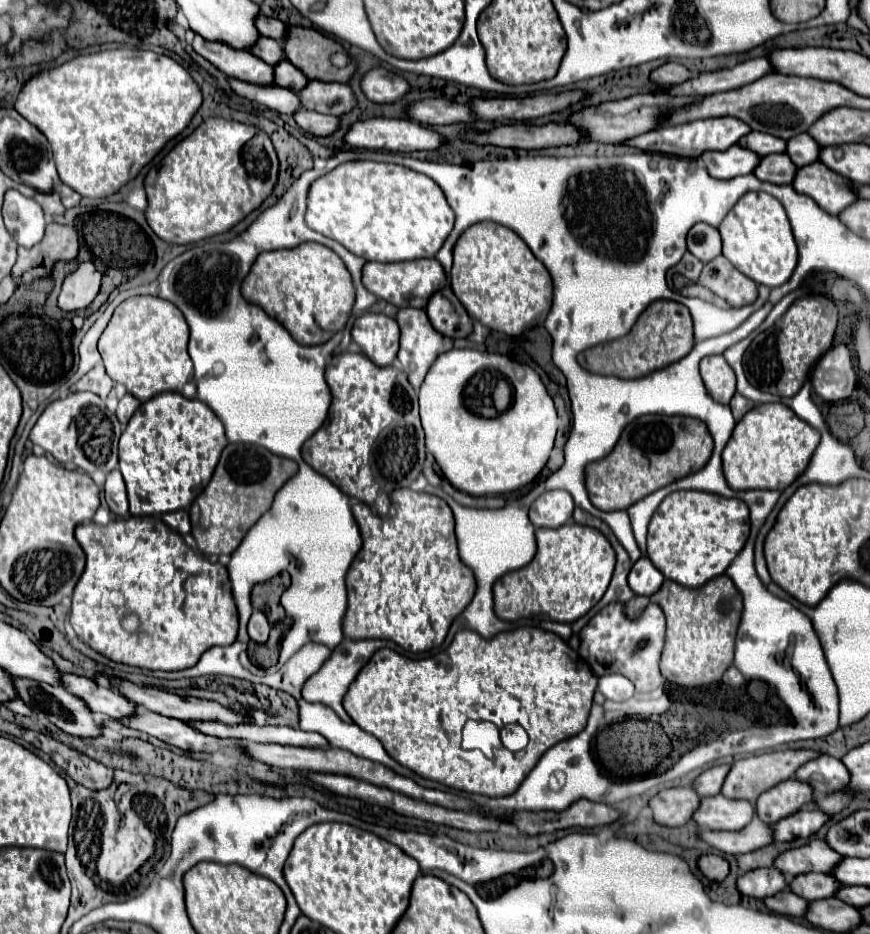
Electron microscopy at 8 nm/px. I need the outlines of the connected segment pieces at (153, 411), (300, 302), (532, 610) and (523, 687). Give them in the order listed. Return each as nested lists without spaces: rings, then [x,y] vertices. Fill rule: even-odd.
[[[159,393],[151,401],[143,403],[119,439],[119,467],[127,485],[131,515],[147,517],[187,509],[207,487],[225,445],[227,439],[223,433],[223,423],[203,401],[185,399],[179,393]]]
[[[319,243],[261,253],[245,277],[241,293],[249,303],[263,307],[271,319],[281,323],[299,345],[327,343],[345,327],[355,305],[351,273],[333,249]]]
[[[563,525],[559,529],[537,529],[537,555],[535,559],[517,571],[505,573],[493,585],[495,595],[495,613],[503,621],[517,621],[523,617],[531,617],[537,613],[547,613],[553,621],[559,623],[573,623],[583,617],[607,591],[613,567],[615,567],[615,551],[611,543],[603,537],[601,531],[587,527],[587,525]]]
[[[519,627],[483,639],[471,629],[461,629],[447,651],[429,659],[415,661],[391,649],[379,649],[351,683],[343,707],[363,731],[375,735],[385,751],[413,773],[459,791],[507,797],[519,789],[547,749],[585,729],[595,689],[597,677],[591,667],[587,667],[587,663],[583,663],[583,659],[579,659],[579,655],[551,631]],[[469,719],[489,721],[497,727],[519,723],[529,735],[529,745],[517,753],[509,749],[493,749],[491,759],[483,753],[477,755],[475,751],[465,751],[461,749],[461,729]]]

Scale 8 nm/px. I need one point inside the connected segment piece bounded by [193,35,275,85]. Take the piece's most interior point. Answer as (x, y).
(244, 66)

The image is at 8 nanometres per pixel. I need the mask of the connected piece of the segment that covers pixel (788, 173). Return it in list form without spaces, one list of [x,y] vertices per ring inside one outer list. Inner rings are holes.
[[[775,153],[761,157],[761,163],[755,167],[755,177],[775,185],[791,185],[795,179],[795,163],[789,159],[787,153]]]

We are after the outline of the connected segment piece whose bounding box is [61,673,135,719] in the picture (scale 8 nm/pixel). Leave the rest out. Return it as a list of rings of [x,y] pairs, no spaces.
[[[61,673],[61,685],[71,691],[71,695],[83,699],[83,703],[87,703],[87,709],[91,709],[93,713],[101,713],[113,719],[123,719],[135,713],[135,705],[131,705],[131,701],[123,699],[123,695],[115,693],[109,687],[97,685],[95,679]]]

